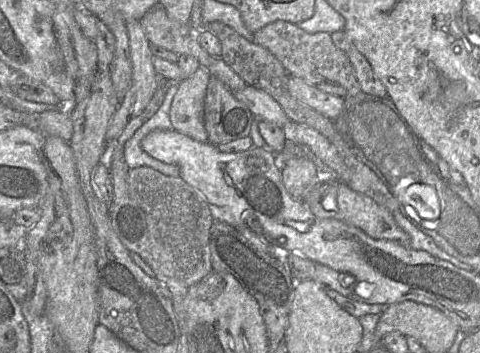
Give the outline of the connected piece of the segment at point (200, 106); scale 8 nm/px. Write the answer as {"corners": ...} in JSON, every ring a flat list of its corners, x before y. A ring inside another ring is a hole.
{"corners":[[198,68,190,77,178,83,169,114,173,128,202,143,208,142,204,125,204,103,210,73]]}

